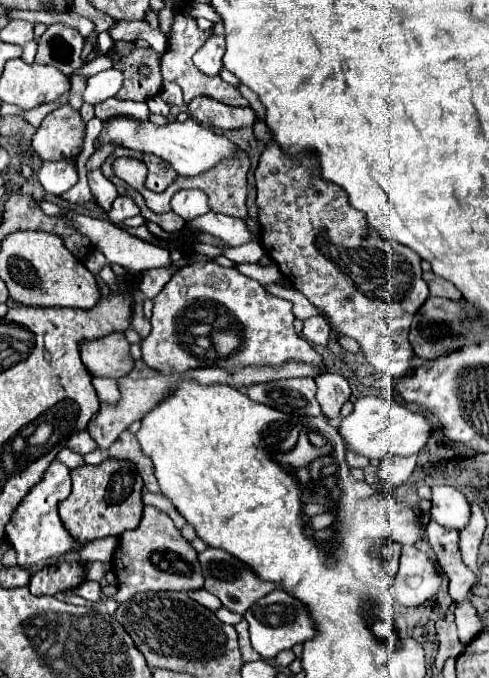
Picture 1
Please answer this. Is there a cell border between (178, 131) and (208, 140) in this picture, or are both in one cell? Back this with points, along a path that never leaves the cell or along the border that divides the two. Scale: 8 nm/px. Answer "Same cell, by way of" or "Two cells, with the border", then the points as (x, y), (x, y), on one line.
Same cell, by way of (193, 139)

